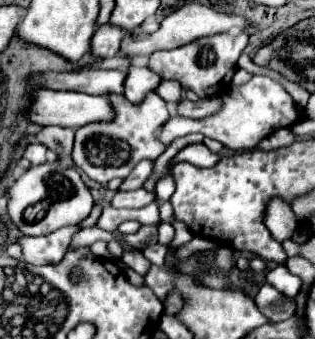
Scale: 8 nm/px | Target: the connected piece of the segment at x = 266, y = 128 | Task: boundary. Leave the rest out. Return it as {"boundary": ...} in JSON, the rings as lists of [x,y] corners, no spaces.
{"boundary":[[[253,76],[247,84],[231,86],[223,94],[223,106],[213,116],[193,120],[183,116],[171,116],[169,122],[165,122],[159,130],[159,140],[169,146],[175,138],[187,136],[193,132],[201,132],[207,138],[219,140],[223,146],[233,151],[253,149],[269,134],[273,134],[279,128],[287,128],[293,122],[297,122],[297,108],[291,100],[291,96],[283,90],[283,86],[277,80],[271,80],[267,76]]]}

